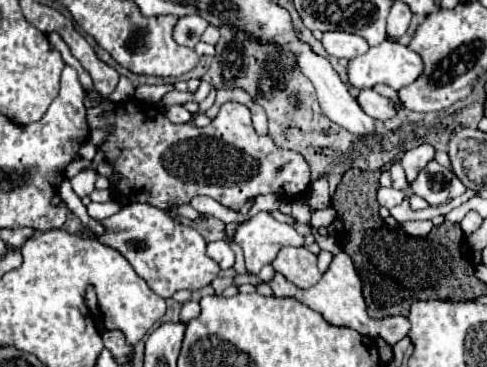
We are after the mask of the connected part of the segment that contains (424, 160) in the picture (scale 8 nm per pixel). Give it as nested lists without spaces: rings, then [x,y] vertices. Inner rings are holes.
[[[419,145],[415,149],[409,149],[403,155],[403,159],[399,163],[405,169],[405,175],[407,175],[409,183],[415,181],[419,171],[423,171],[427,167],[427,163],[433,159],[433,155],[435,155],[435,149],[431,145]]]

